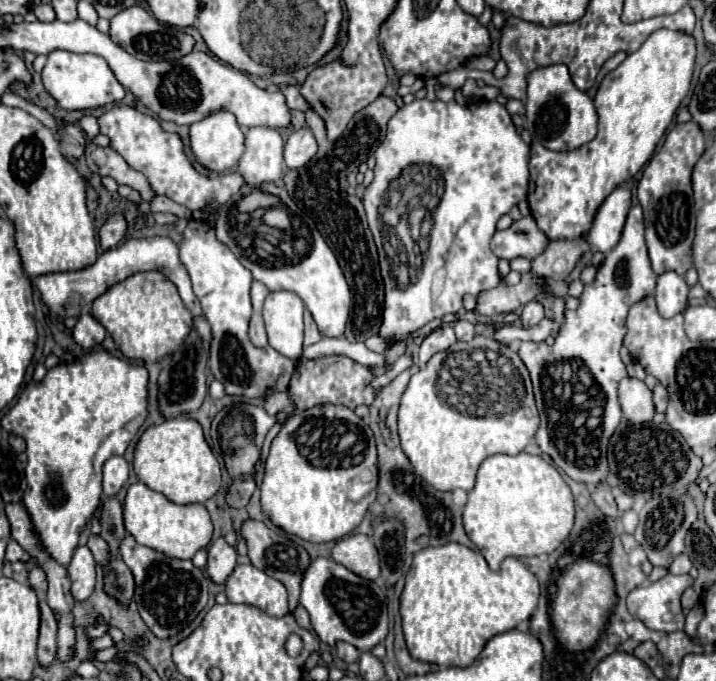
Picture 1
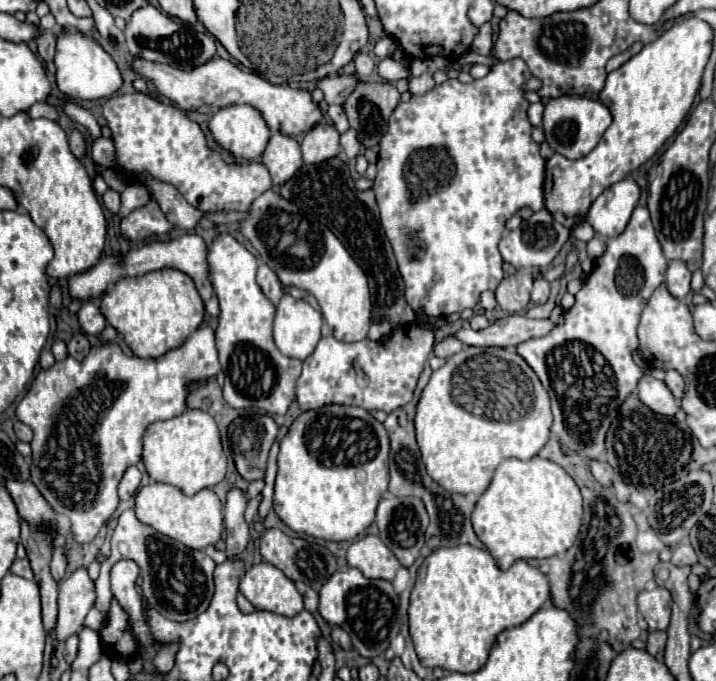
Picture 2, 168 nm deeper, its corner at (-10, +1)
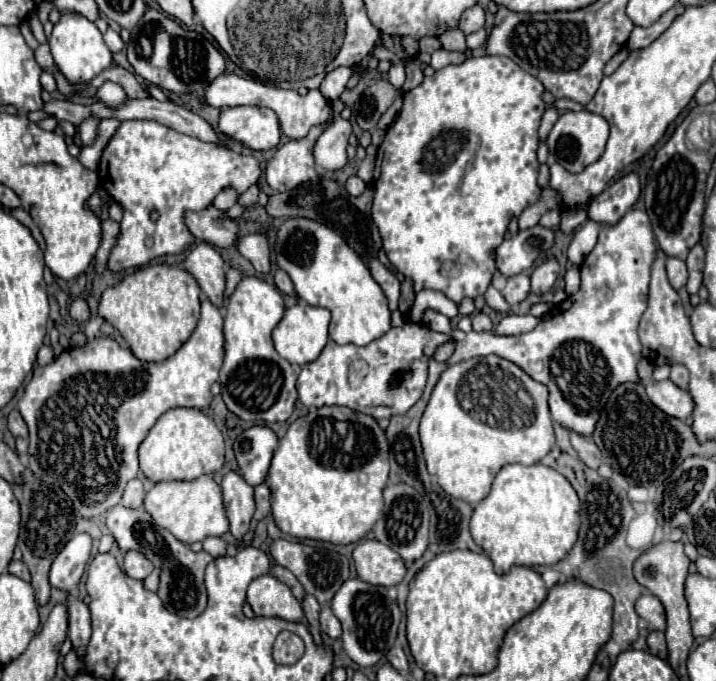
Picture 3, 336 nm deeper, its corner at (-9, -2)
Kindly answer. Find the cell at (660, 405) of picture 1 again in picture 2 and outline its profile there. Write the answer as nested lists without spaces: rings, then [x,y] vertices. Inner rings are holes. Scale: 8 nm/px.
[[[668,370],[664,382],[666,382],[666,386],[672,390],[674,398],[680,400],[680,398],[682,398],[682,392],[684,392],[684,380],[682,380],[682,376],[680,376],[678,372],[674,372],[674,370]]]

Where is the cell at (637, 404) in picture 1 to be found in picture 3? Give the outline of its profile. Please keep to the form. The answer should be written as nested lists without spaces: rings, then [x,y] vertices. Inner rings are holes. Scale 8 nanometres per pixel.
[[[651,381],[645,385],[649,401],[659,407],[663,413],[685,419],[693,411],[693,399],[689,399],[689,393],[679,389],[673,381]]]

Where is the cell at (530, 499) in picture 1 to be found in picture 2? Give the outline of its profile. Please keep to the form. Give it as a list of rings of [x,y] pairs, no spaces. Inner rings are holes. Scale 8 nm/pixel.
[[[534,456],[532,460],[526,460],[526,462],[522,462],[522,460],[518,460],[518,458],[506,458],[506,460],[496,468],[496,474],[494,474],[494,478],[492,478],[488,490],[478,498],[476,508],[474,508],[474,512],[472,512],[472,526],[474,526],[476,536],[484,542],[484,546],[488,548],[488,552],[492,554],[492,558],[496,560],[498,568],[502,568],[502,570],[508,570],[508,568],[510,568],[516,560],[520,560],[520,558],[530,560],[530,558],[550,558],[550,556],[556,556],[556,554],[564,554],[564,552],[574,544],[574,540],[578,538],[580,522],[582,522],[582,494],[580,494],[580,488],[578,488],[576,482],[566,474],[566,470],[564,470],[562,466],[558,466],[558,464],[550,462],[550,460],[544,460],[544,458],[540,458],[540,456]]]

